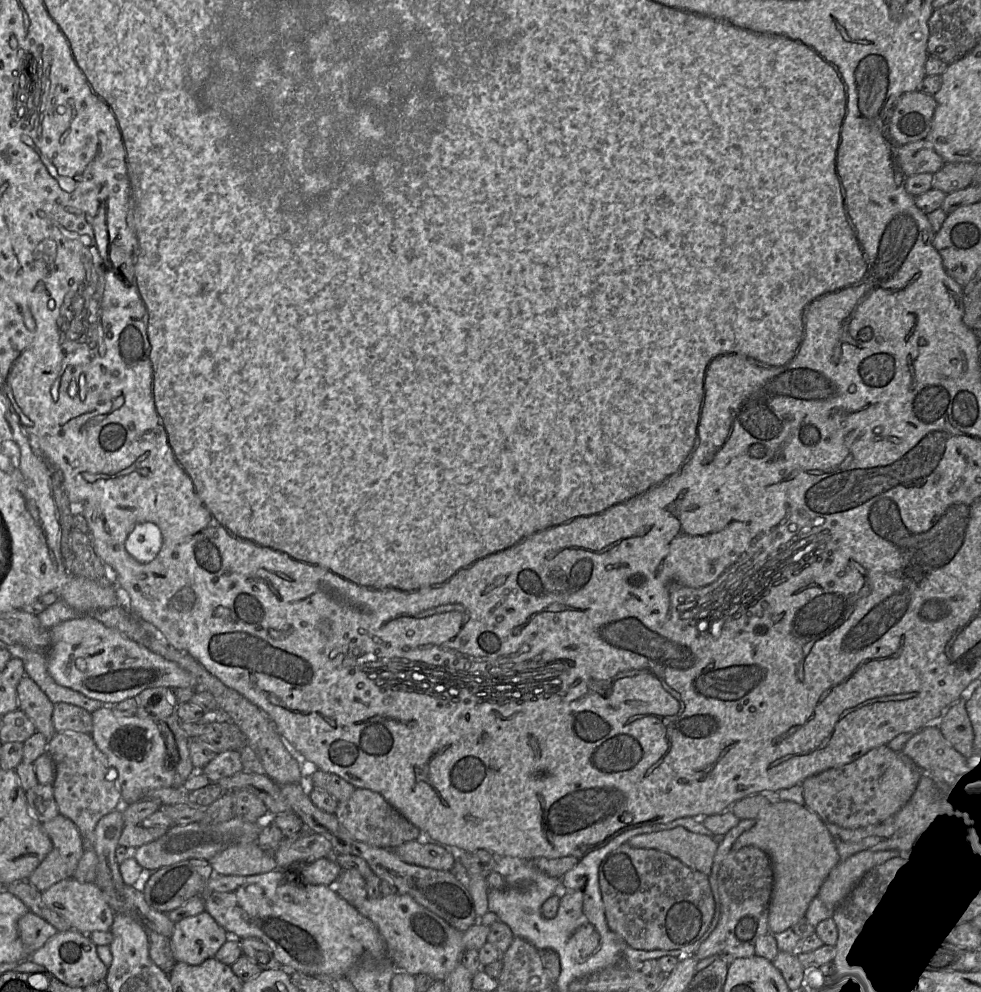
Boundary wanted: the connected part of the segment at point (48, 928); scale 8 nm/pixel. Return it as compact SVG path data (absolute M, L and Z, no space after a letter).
M28 911L18 921L18 934L30 956L39 950L58 930L43 918Z

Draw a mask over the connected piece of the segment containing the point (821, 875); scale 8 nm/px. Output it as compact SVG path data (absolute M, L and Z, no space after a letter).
M779 799L772 800L759 814L754 826L736 839L732 849L737 850L744 846L758 847L771 861L774 885L768 926L772 934L792 928L806 916L821 886L841 862L833 837L822 819L806 805Z

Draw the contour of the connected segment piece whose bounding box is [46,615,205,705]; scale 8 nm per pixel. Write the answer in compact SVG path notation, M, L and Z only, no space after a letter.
M81 615L50 628L47 668L54 681L104 705L115 705L155 687L190 687L205 690L196 678L175 662L131 640L117 629L106 627L91 615Z

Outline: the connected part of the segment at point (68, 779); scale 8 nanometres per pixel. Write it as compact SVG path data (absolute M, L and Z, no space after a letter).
M56 732L47 742L47 753L55 766L52 787L59 814L69 818L76 825L84 840L84 851L72 879L80 883L93 883L97 866L97 856L93 848L94 829L103 816L124 806L117 771L108 764L90 734Z

